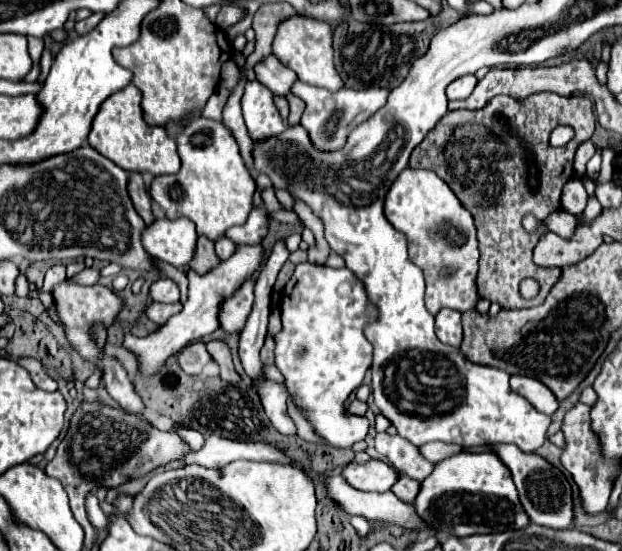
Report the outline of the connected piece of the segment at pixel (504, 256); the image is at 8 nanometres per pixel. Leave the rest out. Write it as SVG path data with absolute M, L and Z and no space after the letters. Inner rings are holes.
M537 93L523 101L497 95L481 109L449 111L413 149L409 167L433 169L475 219L481 251L477 287L483 299L499 303L503 309L537 307L545 301L553 283L561 279L559 267L539 267L533 263L533 249L549 233L547 225L541 225L535 233L527 233L521 221L527 213L545 221L553 211L561 209L561 189L575 177L575 151L583 141L591 139L595 123L593 103L585 95L561 97L557 93ZM557 125L575 129L575 137L565 147L549 145L549 135ZM523 277L533 277L541 283L541 293L531 301L519 295Z

